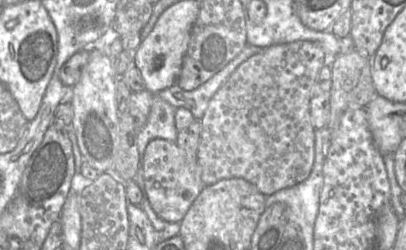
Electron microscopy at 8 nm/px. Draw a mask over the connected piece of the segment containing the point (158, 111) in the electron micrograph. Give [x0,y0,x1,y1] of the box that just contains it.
[136,94,178,157]

